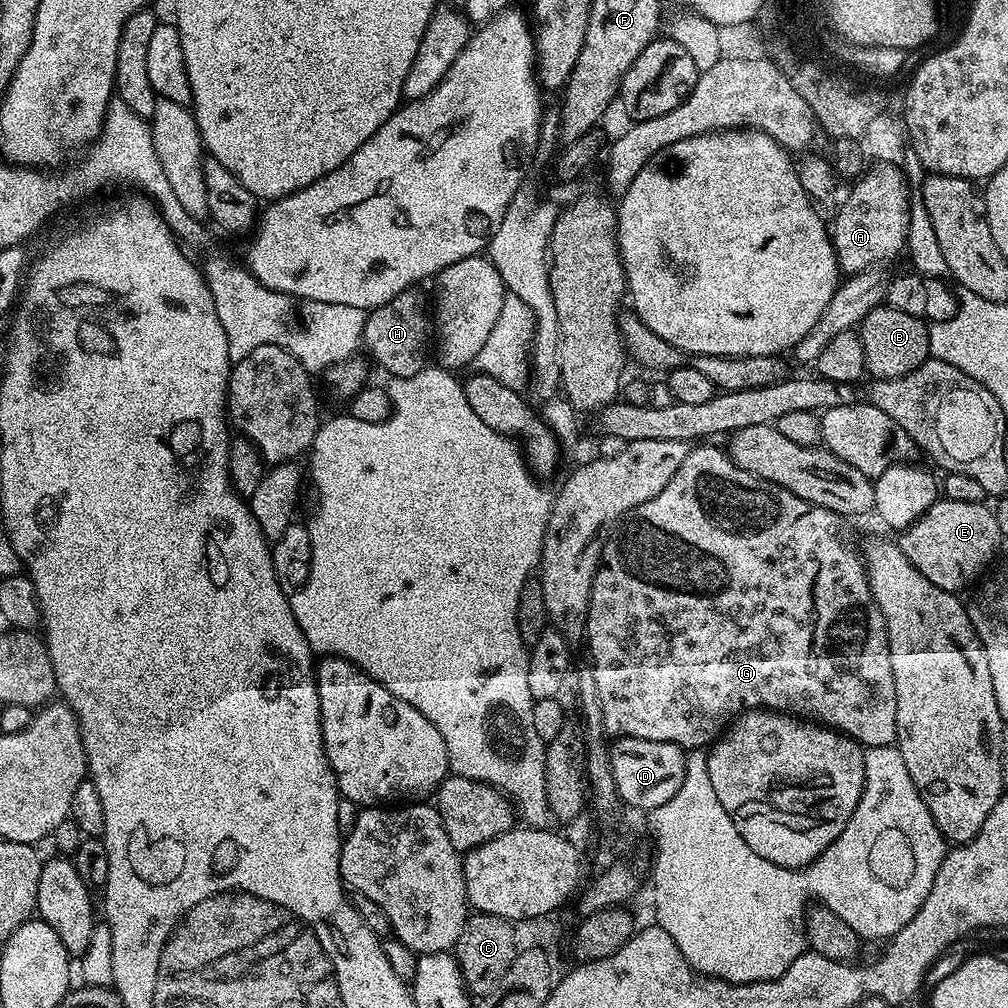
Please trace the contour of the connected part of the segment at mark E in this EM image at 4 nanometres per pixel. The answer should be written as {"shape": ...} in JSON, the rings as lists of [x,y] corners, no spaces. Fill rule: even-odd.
{"shape":[[[940,499],[898,538],[907,560],[940,589],[958,592],[993,558],[1002,542],[995,511],[985,503],[950,502]]]}

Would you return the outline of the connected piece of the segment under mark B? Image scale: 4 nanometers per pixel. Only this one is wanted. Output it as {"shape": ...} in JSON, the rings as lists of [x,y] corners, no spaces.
{"shape":[[[887,306],[872,308],[858,326],[860,341],[866,350],[867,375],[878,380],[902,378],[922,366],[922,362],[930,356],[928,330],[929,325],[914,314],[906,314],[903,310]]]}

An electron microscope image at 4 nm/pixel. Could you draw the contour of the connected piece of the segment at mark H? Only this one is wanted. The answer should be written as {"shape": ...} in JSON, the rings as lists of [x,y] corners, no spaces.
{"shape":[[[413,286],[402,290],[390,302],[371,309],[367,313],[363,336],[363,347],[367,350],[382,367],[388,371],[389,377],[413,376],[423,370],[430,360],[430,296],[423,292],[423,287]]]}

